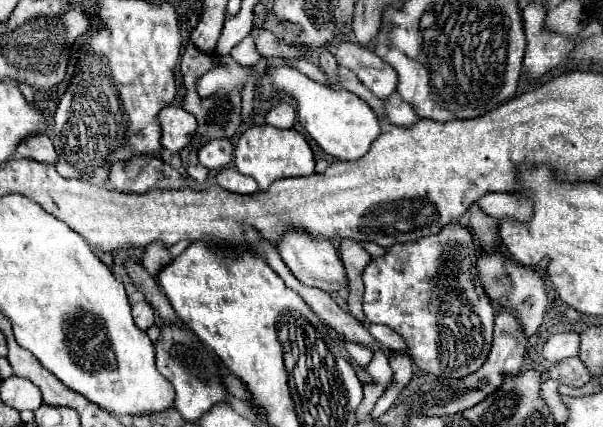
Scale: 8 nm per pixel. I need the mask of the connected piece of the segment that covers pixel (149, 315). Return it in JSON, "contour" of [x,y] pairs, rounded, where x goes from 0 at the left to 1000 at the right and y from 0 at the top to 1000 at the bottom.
{"contour":[[[242,700],[226,705],[219,710],[219,742],[222,742],[222,756],[242,775],[255,756],[255,724],[245,719]]]}

